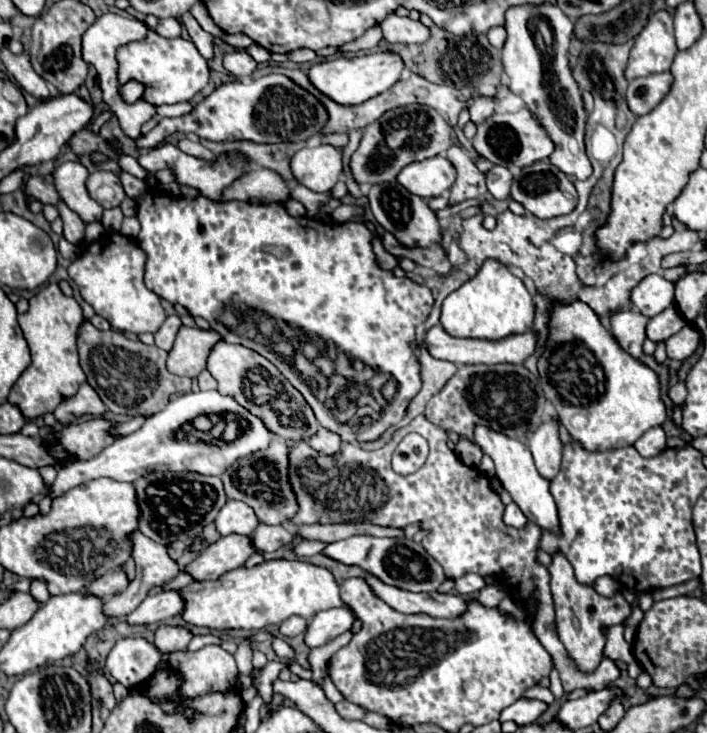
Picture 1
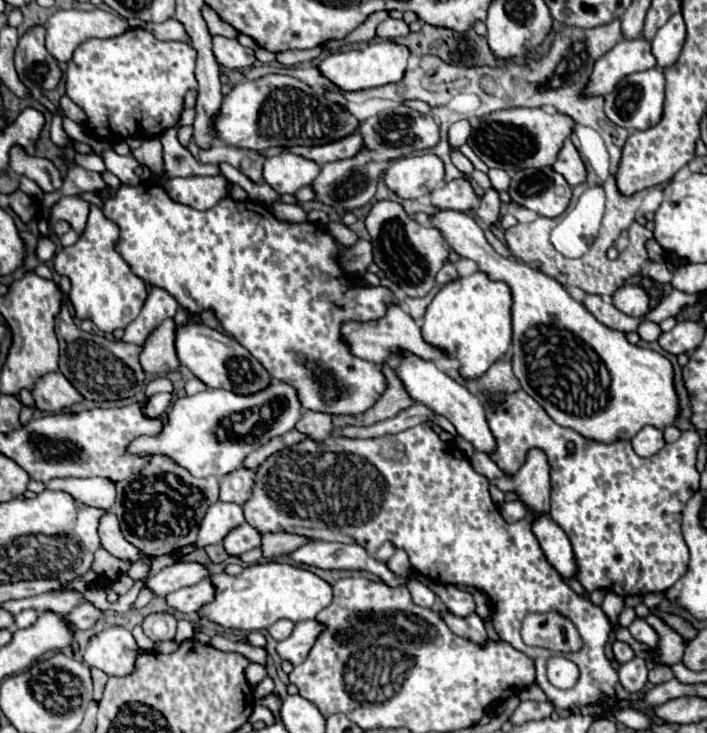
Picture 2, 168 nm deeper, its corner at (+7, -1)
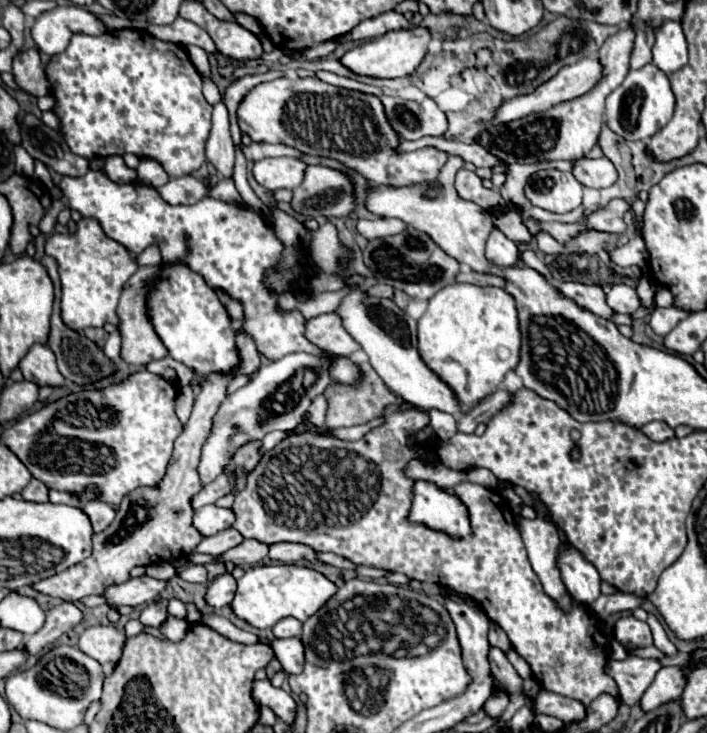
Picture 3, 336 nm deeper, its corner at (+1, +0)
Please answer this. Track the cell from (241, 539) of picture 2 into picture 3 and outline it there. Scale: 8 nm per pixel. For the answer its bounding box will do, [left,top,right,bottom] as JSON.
[196,528,242,556]

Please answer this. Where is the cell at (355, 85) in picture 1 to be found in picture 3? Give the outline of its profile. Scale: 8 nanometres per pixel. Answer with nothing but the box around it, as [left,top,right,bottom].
[342,26,430,78]

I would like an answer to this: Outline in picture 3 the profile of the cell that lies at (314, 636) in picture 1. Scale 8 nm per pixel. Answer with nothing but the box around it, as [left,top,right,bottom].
[272,638,304,674]

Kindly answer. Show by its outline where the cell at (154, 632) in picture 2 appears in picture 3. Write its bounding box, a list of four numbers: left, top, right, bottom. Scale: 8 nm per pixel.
[140,600,168,628]

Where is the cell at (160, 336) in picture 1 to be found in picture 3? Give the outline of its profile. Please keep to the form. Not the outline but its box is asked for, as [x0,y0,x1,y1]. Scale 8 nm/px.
[104,334,120,360]

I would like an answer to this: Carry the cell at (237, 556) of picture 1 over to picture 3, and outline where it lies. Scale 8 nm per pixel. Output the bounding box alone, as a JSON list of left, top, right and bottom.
[102,576,166,606]

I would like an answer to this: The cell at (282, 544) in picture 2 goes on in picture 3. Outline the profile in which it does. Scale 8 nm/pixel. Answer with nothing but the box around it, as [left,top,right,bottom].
[216,540,268,566]

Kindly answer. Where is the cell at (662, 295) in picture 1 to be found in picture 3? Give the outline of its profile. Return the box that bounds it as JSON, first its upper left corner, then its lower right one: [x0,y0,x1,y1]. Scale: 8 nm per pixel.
[606,284,640,314]

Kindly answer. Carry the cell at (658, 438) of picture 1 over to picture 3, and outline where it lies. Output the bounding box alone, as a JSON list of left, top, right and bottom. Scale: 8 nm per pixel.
[642,422,674,442]

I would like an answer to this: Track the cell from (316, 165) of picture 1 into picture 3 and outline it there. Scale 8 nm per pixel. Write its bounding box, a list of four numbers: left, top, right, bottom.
[252,158,306,190]

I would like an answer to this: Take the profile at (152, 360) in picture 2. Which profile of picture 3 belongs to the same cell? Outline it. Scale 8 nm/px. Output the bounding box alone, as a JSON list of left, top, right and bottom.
[116,266,166,366]

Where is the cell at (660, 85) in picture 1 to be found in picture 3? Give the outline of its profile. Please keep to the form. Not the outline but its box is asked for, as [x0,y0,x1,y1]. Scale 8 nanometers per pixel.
[606,64,674,140]

